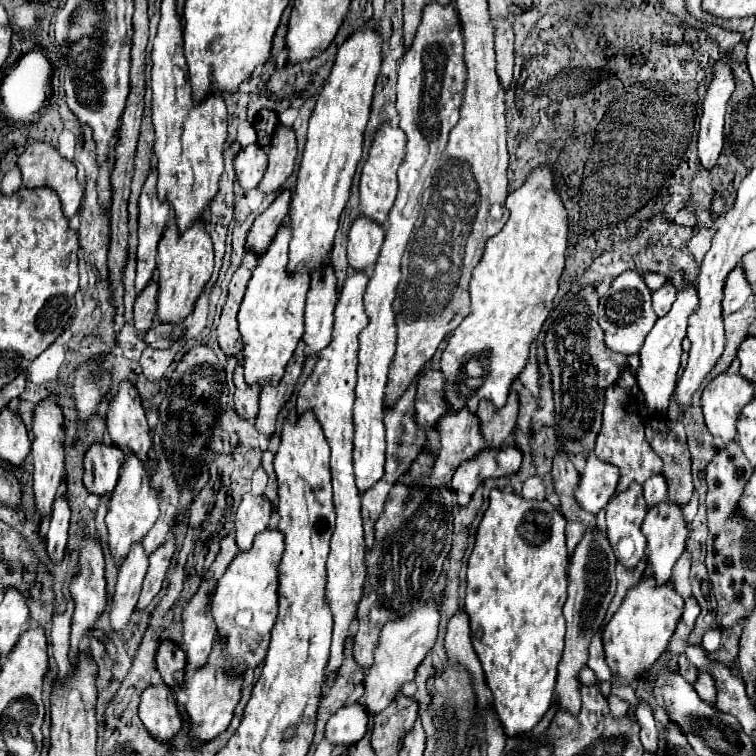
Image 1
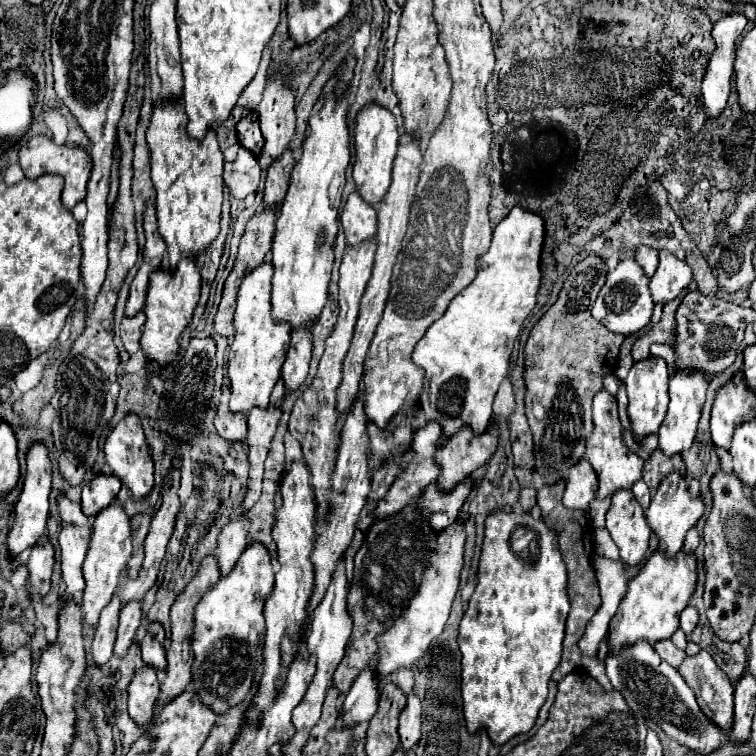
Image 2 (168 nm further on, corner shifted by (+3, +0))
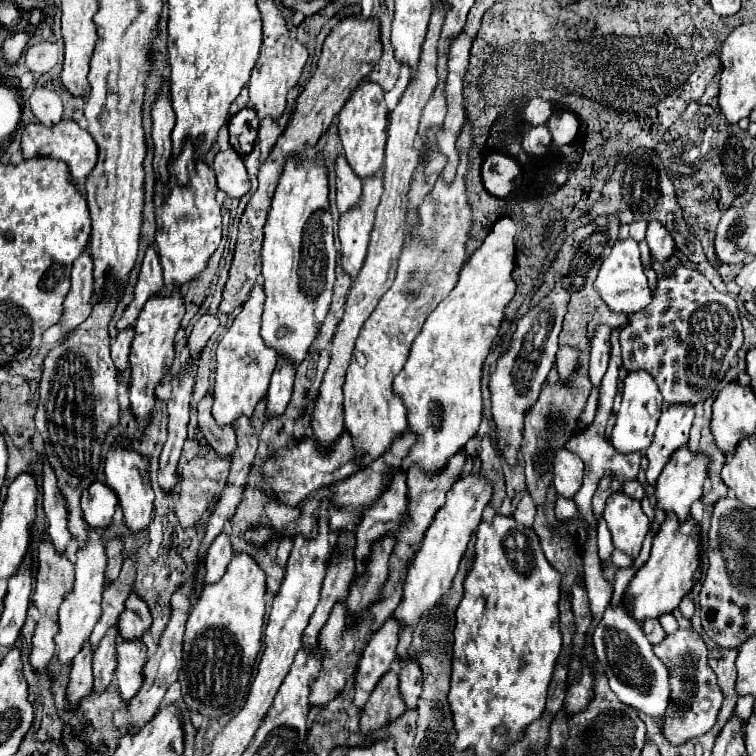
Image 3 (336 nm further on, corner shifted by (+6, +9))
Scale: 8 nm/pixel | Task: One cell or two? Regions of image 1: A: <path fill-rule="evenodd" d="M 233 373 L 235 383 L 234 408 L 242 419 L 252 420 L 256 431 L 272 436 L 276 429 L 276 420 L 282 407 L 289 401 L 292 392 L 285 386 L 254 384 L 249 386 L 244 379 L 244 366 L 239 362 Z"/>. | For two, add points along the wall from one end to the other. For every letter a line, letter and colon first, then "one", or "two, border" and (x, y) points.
A: two, border (262, 385), (258, 403), (254, 420)

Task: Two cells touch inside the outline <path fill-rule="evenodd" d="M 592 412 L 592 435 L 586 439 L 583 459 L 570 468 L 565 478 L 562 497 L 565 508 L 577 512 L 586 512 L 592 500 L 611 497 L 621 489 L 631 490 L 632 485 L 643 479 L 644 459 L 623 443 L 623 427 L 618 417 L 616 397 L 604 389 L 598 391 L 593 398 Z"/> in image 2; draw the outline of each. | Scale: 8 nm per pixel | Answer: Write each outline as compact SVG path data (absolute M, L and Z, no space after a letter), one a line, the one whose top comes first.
M607 390L598 391L592 403L592 435L586 439L583 459L588 460L597 476L595 499L611 497L616 491L631 490L632 485L643 479L644 459L629 450L623 443L623 427L617 410L616 397Z
M581 459L574 464L565 478L565 490L562 504L569 510L586 512L592 500L595 500L597 476L588 460Z

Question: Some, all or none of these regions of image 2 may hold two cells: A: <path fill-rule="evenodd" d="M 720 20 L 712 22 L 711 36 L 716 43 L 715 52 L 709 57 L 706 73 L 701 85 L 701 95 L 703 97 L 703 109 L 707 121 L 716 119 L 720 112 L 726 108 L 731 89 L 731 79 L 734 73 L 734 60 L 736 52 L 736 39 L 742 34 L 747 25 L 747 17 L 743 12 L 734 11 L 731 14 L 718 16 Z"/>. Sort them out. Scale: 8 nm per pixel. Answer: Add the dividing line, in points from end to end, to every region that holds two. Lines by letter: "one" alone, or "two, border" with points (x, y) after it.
A: one

